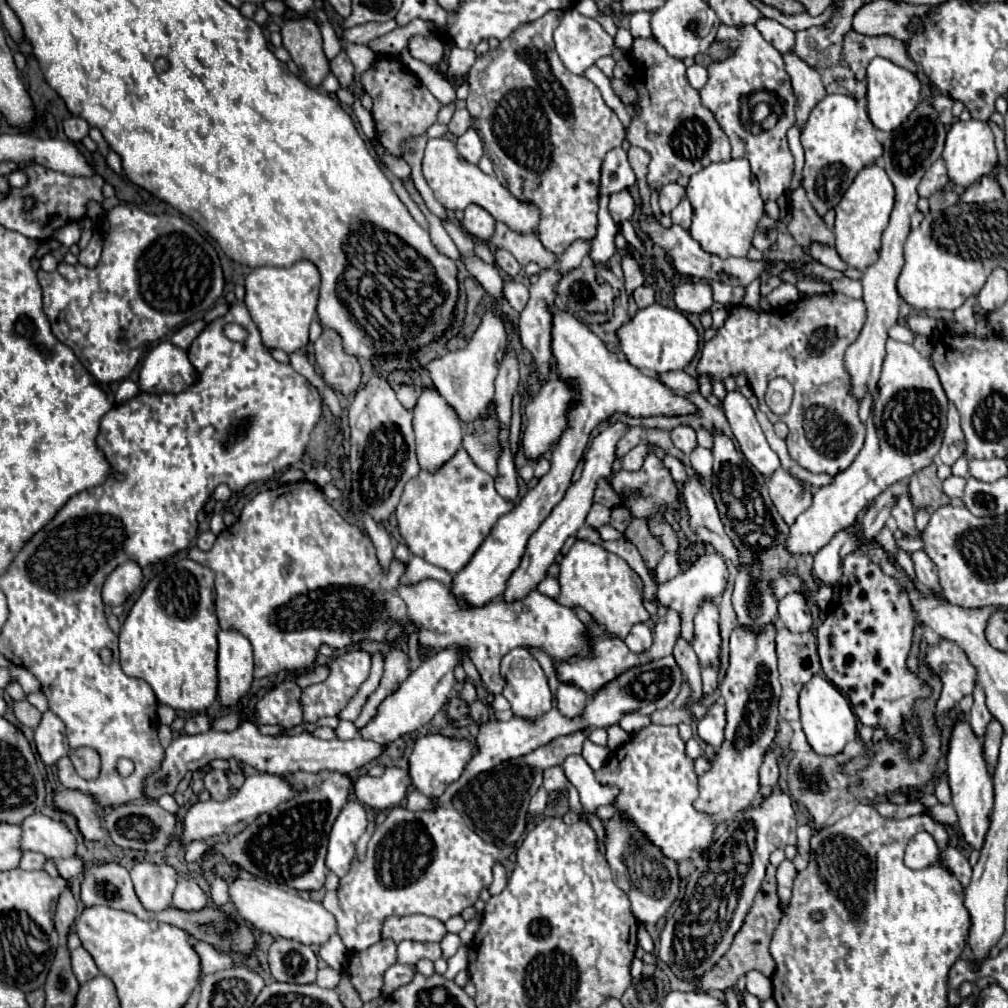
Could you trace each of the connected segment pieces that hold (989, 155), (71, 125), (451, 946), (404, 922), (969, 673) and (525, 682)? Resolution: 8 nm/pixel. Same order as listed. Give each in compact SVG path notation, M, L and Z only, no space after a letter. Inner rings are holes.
M958 120L958 122L954 122L952 128L948 130L942 158L944 158L946 168L948 168L948 178L956 186L968 188L970 184L980 180L982 176L990 174L998 164L996 146L994 146L994 134L992 134L990 126L986 122L980 122L980 120L968 120L968 122Z
M72 116L72 118L64 120L64 132L72 142L80 142L88 134L88 122L84 118Z
M448 934L442 942L440 942L440 946L442 946L442 952L444 952L444 958L450 958L450 956L454 956L456 954L456 950L460 948L460 938L458 938L458 934Z
M414 914L404 918L388 918L382 928L382 938L392 938L396 944L402 940L418 940L418 942L440 942L448 930L444 922L434 920L430 916Z
M942 640L938 646L930 646L926 654L928 666L942 678L944 690L936 704L936 714L950 710L962 700L962 696L972 694L976 686L976 668L970 664L968 656L950 640Z
M514 648L510 650L504 658L502 658L502 664L500 664L500 674L504 678L504 690L502 690L502 696L510 702L512 706L512 712L520 718L538 718L542 716L544 712L548 712L552 708L552 694L550 694L550 688L548 688L548 680L538 664L538 660L530 654L530 650L526 648Z

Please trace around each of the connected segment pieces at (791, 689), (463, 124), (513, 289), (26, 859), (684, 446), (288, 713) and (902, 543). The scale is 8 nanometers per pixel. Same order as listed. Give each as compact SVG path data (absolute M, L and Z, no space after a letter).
M780 628L776 634L776 652L778 652L778 670L780 670L780 684L782 684L782 696L780 696L780 718L782 720L798 720L798 694L800 688L820 672L820 660L816 652L816 636L812 632L804 634L792 634L788 628Z
M464 108L464 110L456 110L454 122L450 122L450 132L452 132L454 136L462 136L470 126L472 126L472 120L470 120L468 110L466 110L466 108Z
M506 280L504 282L504 298L508 300L508 304L514 308L514 310L524 310L526 302L528 302L528 288L520 282L514 282L514 280Z
M24 852L22 860L20 860L20 868L22 870L42 870L42 866L44 866L46 860L48 858L42 856L40 852Z
M678 426L672 430L672 442L676 448L680 448L684 454L690 454L696 444L696 432L690 426Z
M294 678L284 680L270 692L266 692L254 708L254 724L278 724L284 728L292 728L302 722L302 706L300 706L302 688L294 682Z
M902 538L902 540L898 540L896 544L898 544L898 548L902 548L906 554L908 554L908 552L916 552L916 550L922 550L922 548L924 548L924 544L922 544L922 540L920 540L920 538Z

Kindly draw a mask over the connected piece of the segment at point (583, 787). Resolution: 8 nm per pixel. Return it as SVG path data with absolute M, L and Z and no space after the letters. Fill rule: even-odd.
M580 754L568 756L562 762L562 770L564 770L566 778L570 780L570 784L578 790L580 800L582 800L582 806L588 812L594 814L598 806L604 806L604 804L612 804L614 802L614 798L618 794L618 788L614 788L614 786L602 786L594 778L592 768L586 764L586 760Z

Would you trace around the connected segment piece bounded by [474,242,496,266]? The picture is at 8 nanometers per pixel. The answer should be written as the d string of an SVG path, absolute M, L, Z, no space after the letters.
M476 242L474 250L476 250L476 254L478 254L486 264L496 266L496 264L494 264L494 254L492 254L492 250L490 250L490 246L488 246L486 242Z

